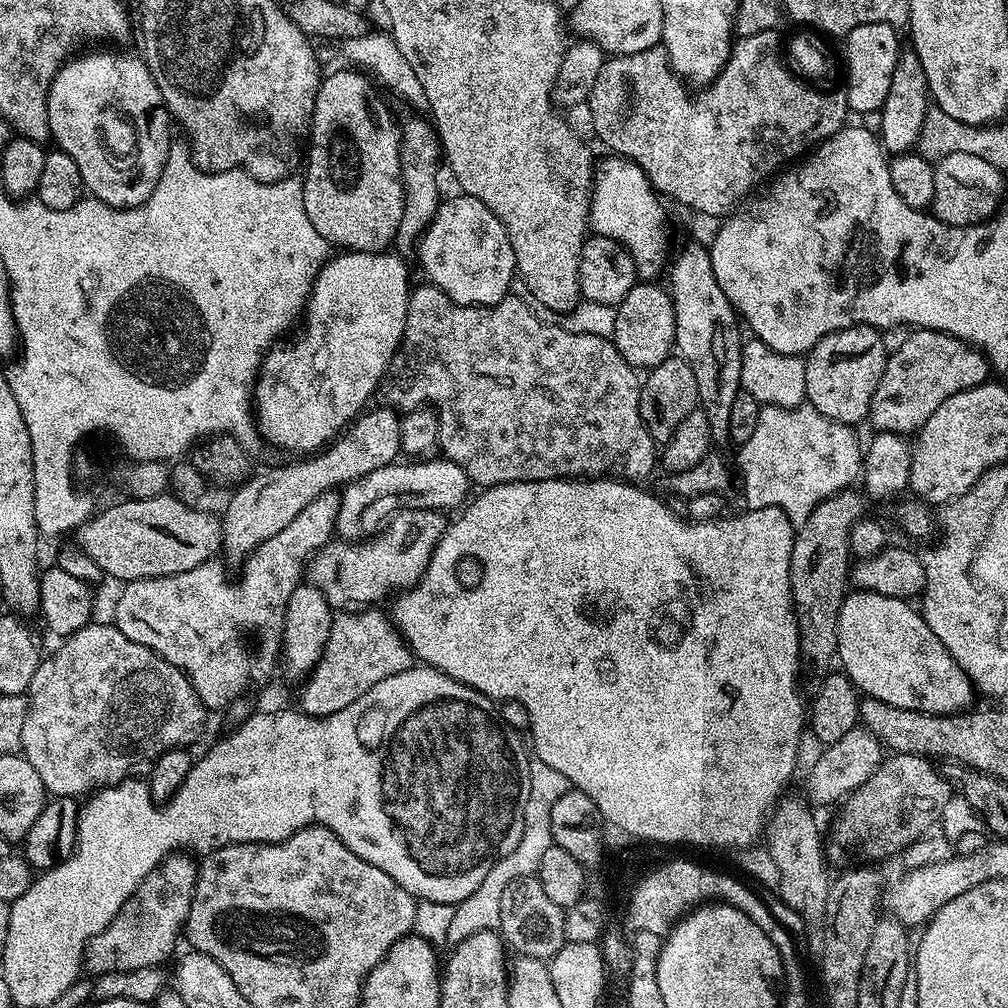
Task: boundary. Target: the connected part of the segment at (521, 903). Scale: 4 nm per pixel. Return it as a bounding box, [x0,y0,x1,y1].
[498,876,566,962]

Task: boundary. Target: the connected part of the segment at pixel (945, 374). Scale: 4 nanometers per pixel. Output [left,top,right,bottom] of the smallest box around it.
[868,328,990,434]

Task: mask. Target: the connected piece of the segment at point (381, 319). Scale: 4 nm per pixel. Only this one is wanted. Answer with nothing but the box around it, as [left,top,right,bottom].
[254,250,410,454]

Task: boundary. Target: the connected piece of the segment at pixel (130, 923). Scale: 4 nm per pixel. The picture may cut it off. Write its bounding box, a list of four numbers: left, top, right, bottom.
[83,854,197,977]

